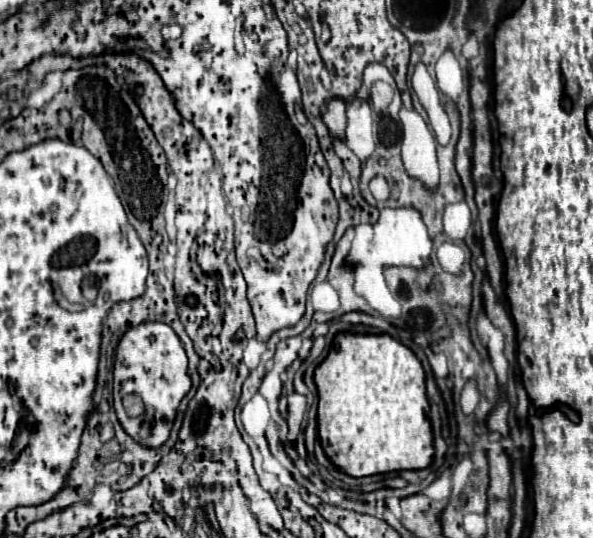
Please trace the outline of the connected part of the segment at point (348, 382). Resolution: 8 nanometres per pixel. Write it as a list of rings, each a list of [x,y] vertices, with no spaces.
[[[342,332],[334,338],[330,354],[316,368],[314,382],[318,386],[318,396],[320,396],[320,402],[318,402],[318,436],[320,436],[320,442],[322,442],[322,448],[324,448],[326,456],[342,472],[360,478],[360,476],[372,476],[372,474],[382,474],[382,472],[394,472],[394,470],[420,470],[420,468],[426,468],[432,462],[434,440],[432,440],[432,424],[430,424],[430,418],[428,418],[430,402],[428,402],[428,396],[426,396],[426,386],[424,386],[424,369],[420,364],[420,360],[416,358],[416,354],[408,346],[400,344],[398,340],[394,340],[388,334],[350,334],[350,332]]]

